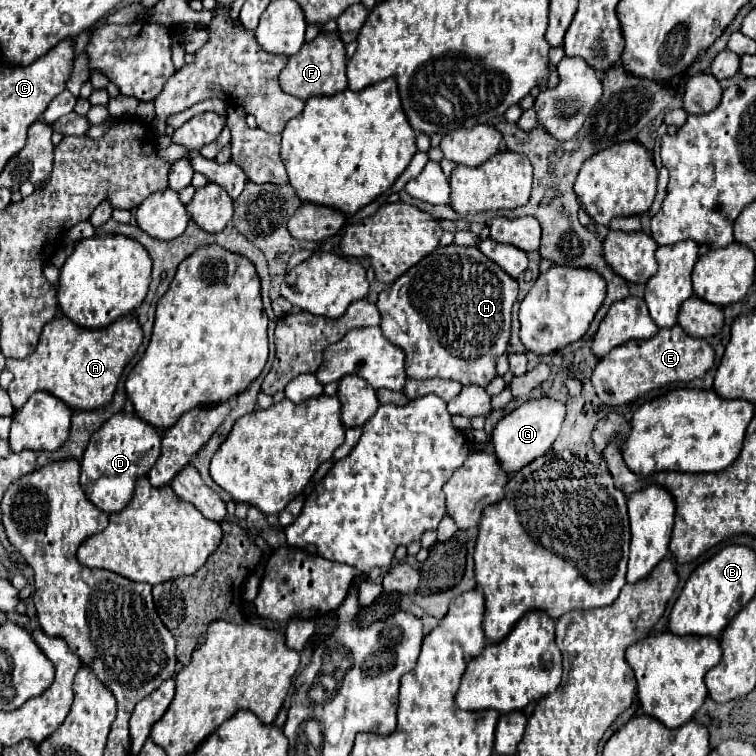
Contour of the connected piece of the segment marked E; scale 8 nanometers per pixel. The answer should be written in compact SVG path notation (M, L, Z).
M675 324L671 328L659 328L659 332L647 340L629 340L613 348L605 358L599 360L591 380L603 404L621 406L671 382L701 378L709 368L713 368L713 360L715 352L707 340L691 338L679 324Z

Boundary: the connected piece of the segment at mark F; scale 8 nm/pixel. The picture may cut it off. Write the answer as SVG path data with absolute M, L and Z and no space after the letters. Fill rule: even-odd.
M319 34L313 42L307 42L295 56L289 58L287 66L281 70L279 84L287 94L297 96L301 100L307 100L311 96L333 96L337 92L343 92L347 88L345 44L339 40L339 34Z

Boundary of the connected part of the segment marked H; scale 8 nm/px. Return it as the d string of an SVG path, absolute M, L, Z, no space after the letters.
M439 246L435 248L435 252L431 252L427 258L423 258L419 264L415 264L409 272L405 272L401 278L397 278L387 290L383 290L379 294L377 300L377 308L381 312L381 330L385 334L387 340L391 340L393 344L401 346L407 354L405 366L407 366L407 376L409 378L447 378L447 380L457 380L461 384L475 384L475 386L487 386L495 376L495 360L505 354L507 344L509 344L509 334L511 334L511 308L517 300L517 280L513 280L507 272L503 272L493 260L489 260L485 254L481 254L477 248L465 248L465 246Z

